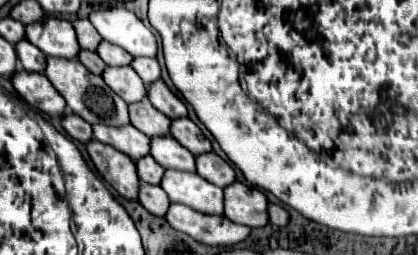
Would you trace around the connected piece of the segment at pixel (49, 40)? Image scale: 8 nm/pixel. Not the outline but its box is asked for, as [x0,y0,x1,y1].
[25,17,81,59]

